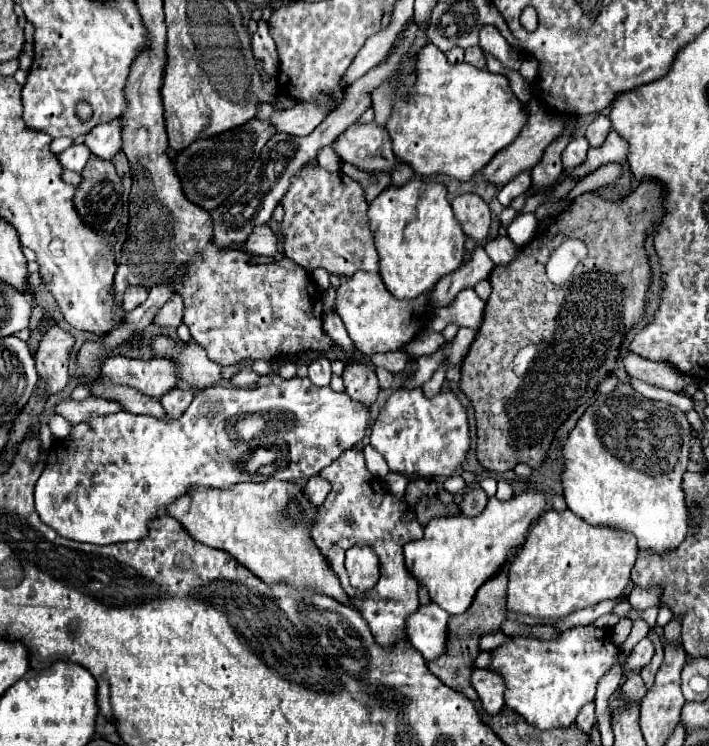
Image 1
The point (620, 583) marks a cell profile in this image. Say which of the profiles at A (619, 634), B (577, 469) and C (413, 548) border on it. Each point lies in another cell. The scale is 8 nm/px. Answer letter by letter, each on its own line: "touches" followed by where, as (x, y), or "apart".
A: apart
B: touches (605, 526)
C: touches (527, 534)

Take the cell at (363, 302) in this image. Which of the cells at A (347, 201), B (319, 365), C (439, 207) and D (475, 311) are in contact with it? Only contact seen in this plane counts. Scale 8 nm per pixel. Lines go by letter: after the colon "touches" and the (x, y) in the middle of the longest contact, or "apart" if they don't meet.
A: touches (358, 271)
B: apart
C: touches (394, 295)
D: touches (428, 321)

